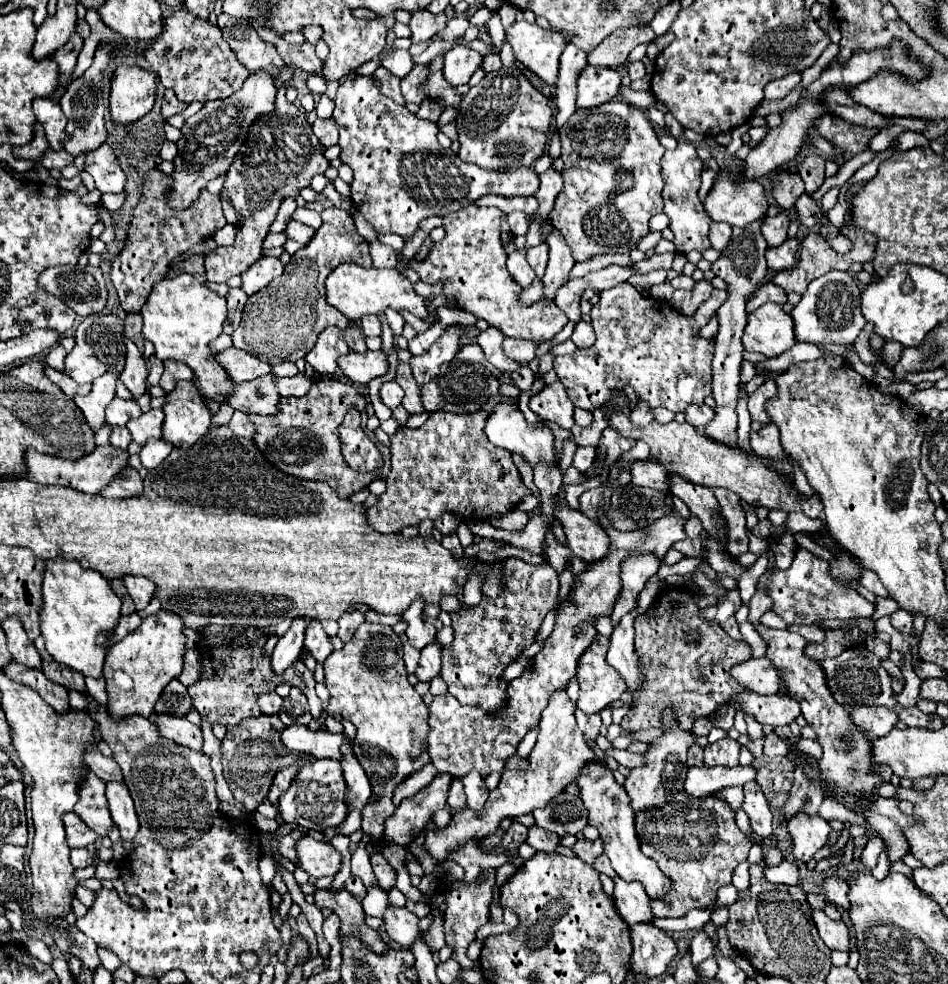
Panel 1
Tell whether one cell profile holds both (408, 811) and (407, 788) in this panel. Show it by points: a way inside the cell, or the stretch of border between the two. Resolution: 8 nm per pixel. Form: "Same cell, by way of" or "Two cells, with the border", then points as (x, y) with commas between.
Two cells, with the border (396, 807), (405, 798), (414, 796), (419, 790), (428, 786), (435, 780), (436, 775), (440, 773)

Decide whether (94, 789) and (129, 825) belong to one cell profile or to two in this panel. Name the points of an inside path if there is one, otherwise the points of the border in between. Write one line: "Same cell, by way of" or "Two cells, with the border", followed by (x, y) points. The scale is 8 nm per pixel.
Two cells, with the border (106, 783), (106, 797), (108, 800), (108, 809), (111, 813), (112, 821), (115, 821), (116, 827)

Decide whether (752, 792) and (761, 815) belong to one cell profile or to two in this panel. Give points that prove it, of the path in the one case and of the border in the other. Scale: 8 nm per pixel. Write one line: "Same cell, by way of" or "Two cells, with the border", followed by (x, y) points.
Same cell, by way of (758, 803)

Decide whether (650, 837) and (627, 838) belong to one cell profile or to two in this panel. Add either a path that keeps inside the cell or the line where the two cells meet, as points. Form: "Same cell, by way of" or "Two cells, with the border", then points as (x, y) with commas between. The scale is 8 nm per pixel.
Two cells, with the border (636, 814), (635, 828), (640, 840), (641, 852), (655, 860), (656, 865), (659, 865), (659, 868), (672, 880), (672, 888)

